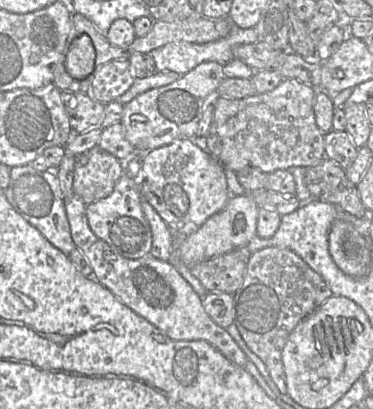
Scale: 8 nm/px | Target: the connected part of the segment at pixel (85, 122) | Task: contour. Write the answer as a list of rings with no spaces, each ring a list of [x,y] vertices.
[[[61,91],[61,99],[74,134],[99,127],[104,115],[104,103],[95,101],[84,93],[72,91]]]

